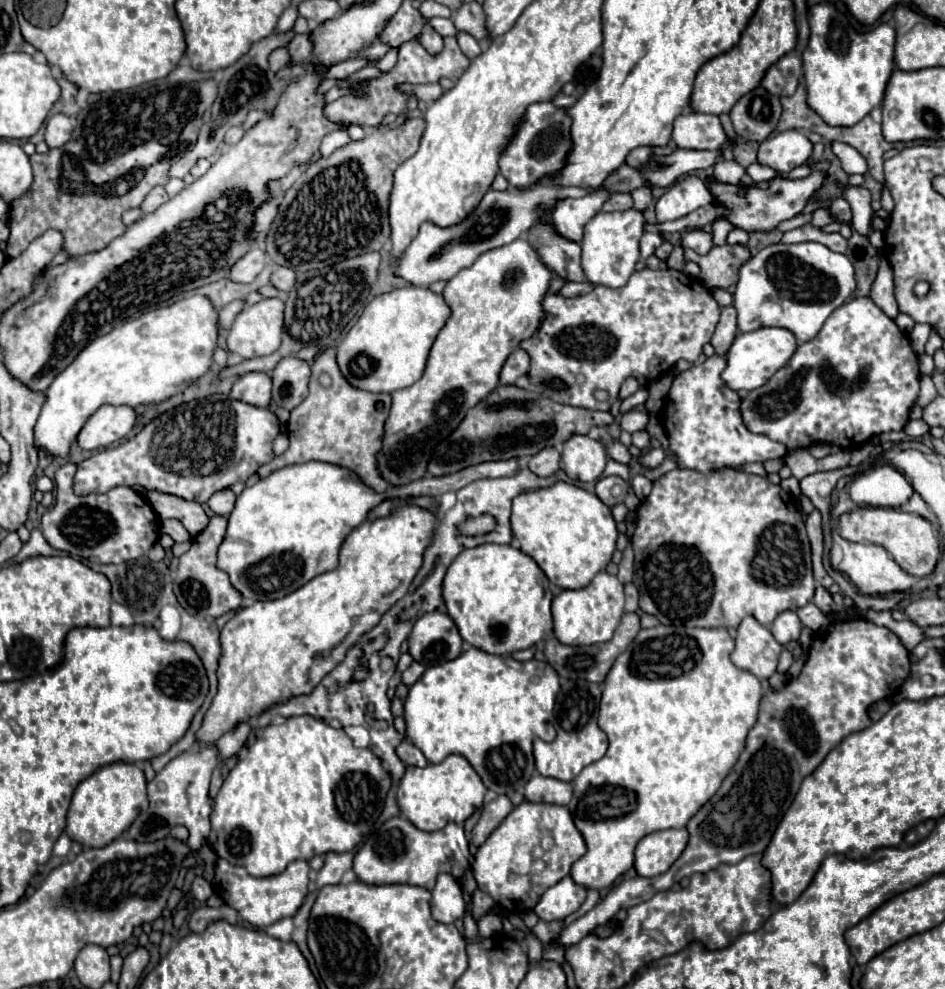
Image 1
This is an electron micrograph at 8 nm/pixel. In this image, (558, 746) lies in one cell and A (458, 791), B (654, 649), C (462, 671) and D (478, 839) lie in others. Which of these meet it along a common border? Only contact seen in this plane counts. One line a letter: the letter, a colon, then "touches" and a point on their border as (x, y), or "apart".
A: apart
B: touches (603, 731)
C: touches (553, 711)
D: apart

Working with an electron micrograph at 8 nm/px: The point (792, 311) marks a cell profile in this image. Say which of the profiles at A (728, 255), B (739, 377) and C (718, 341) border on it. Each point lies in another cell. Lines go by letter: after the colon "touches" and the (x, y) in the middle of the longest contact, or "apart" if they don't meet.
A: touches (738, 272)
B: touches (773, 326)
C: touches (736, 317)

